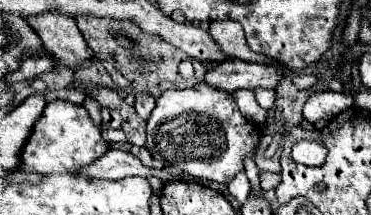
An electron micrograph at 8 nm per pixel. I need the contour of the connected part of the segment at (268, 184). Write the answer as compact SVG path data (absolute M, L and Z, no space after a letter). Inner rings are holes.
M261 173L261 189L263 191L273 191L279 183L281 183L281 175L279 173Z

